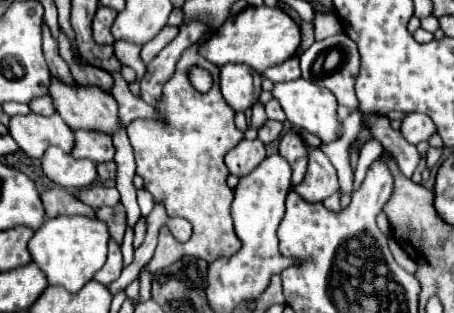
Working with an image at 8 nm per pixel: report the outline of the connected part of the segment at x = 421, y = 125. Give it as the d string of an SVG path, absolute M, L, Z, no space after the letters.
M409 113L401 121L401 135L411 145L417 145L421 141L429 141L429 137L433 133L437 133L437 127L431 121L431 117L427 117L425 113Z

